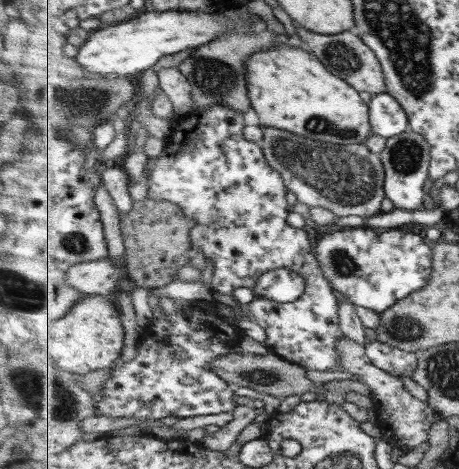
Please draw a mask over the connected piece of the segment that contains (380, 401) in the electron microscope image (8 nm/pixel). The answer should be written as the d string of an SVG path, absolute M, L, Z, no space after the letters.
M349 337L341 339L339 344L341 362L333 370L352 373L359 381L368 385L371 397L379 408L380 418L389 428L388 436L395 440L397 446L408 450L421 446L423 442L429 440L429 430L440 419L436 409L427 401L411 396L400 377L385 369L377 368L365 350L366 346L356 340Z

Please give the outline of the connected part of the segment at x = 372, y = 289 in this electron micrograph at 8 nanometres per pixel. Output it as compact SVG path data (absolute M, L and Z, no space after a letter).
M350 227L339 228L333 233L314 235L314 238L318 241L312 249L327 280L334 284L334 288L340 296L345 296L355 306L370 308L379 313L385 312L397 301L425 288L433 276L434 248L427 246L423 236L419 236L419 234L403 232L396 228L379 230Z

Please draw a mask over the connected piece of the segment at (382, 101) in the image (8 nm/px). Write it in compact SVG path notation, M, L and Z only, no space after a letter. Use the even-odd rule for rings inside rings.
M384 92L372 96L368 105L374 134L388 140L409 130L409 118L396 97Z

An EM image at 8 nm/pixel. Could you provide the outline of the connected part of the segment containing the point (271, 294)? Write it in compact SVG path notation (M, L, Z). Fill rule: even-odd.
M281 268L261 276L253 288L255 296L261 295L280 303L299 300L307 288L304 276L294 270Z

